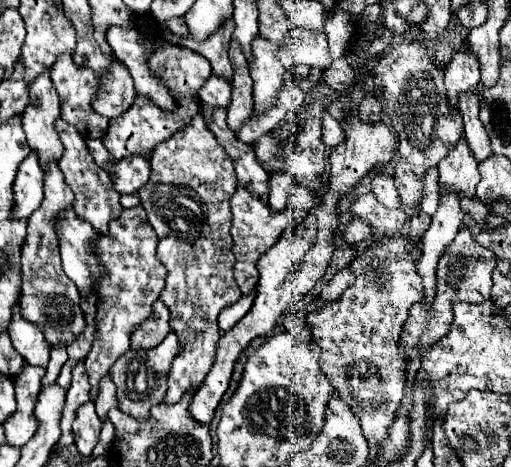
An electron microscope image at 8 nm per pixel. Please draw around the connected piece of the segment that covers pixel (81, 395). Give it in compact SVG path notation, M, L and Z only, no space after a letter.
M83 360L73 368L73 382L69 386L69 392L67 392L67 400L65 400L65 408L63 408L63 414L61 414L61 440L57 442L57 448L65 448L65 446L71 446L75 440L73 440L73 432L71 432L71 424L75 420L75 412L81 404L93 400L89 396L89 380L85 376L85 366L83 366Z

